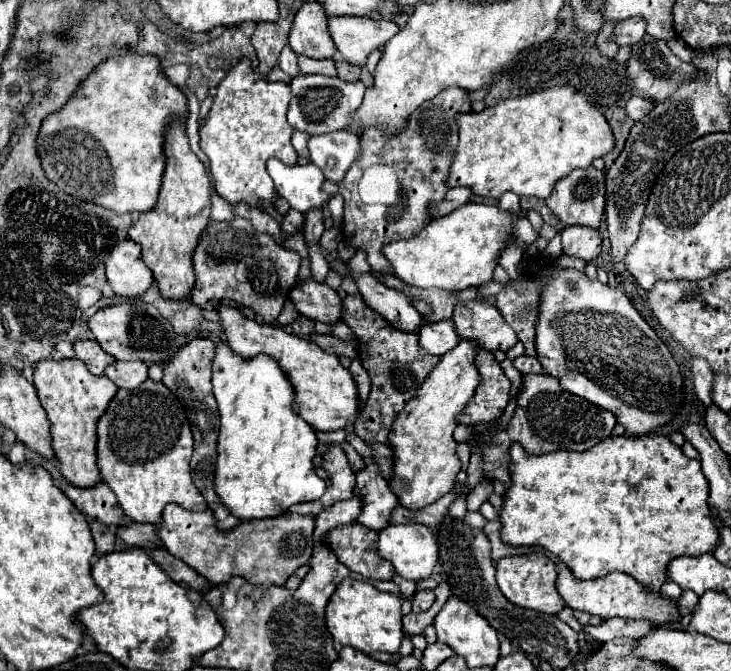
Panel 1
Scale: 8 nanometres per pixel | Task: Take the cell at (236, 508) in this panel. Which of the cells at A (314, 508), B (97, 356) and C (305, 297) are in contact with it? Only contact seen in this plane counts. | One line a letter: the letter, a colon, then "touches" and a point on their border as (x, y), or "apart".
A: touches (303, 502)
B: apart
C: apart

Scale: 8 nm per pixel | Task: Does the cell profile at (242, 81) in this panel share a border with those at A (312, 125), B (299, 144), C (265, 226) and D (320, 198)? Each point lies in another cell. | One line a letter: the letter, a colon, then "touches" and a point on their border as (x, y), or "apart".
A: touches (287, 107)
B: touches (293, 145)
C: touches (246, 203)
D: touches (270, 176)

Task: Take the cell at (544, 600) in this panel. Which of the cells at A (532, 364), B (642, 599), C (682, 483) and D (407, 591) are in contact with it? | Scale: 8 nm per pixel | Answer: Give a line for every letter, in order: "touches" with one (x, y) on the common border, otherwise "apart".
A: apart
B: touches (558, 592)
C: touches (549, 555)
D: apart

